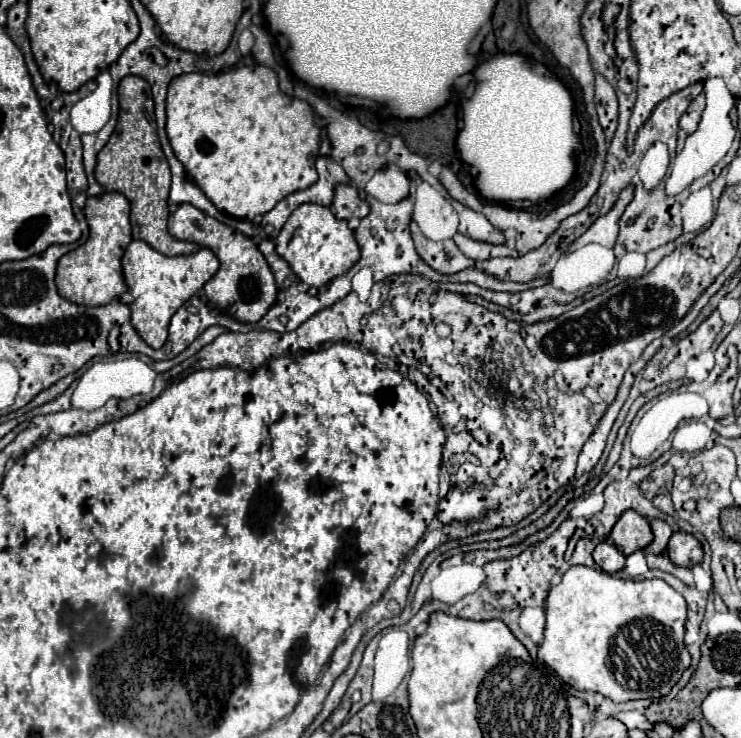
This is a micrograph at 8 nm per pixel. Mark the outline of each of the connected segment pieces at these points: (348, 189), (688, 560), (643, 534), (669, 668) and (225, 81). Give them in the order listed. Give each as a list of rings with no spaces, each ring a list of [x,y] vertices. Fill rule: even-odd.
[[[340,186],[336,188],[336,200],[332,202],[332,210],[336,214],[336,218],[342,220],[350,220],[352,216],[364,218],[370,212],[370,206],[360,198],[356,186]]]
[[[674,532],[668,540],[666,546],[666,554],[668,558],[676,564],[676,566],[692,566],[698,564],[704,556],[702,552],[702,544],[688,532]]]
[[[626,510],[618,522],[614,524],[610,538],[614,542],[614,546],[624,554],[632,554],[640,548],[646,548],[652,542],[652,530],[648,524],[648,518],[640,516],[634,510]]]
[[[572,566],[560,580],[560,584],[552,586],[548,590],[546,596],[546,628],[544,628],[544,640],[538,646],[538,658],[548,664],[568,686],[576,688],[576,690],[588,690],[588,692],[598,692],[614,702],[628,702],[628,700],[640,700],[640,698],[652,698],[658,700],[664,694],[668,694],[672,690],[672,686],[678,682],[678,678],[682,676],[682,672],[690,666],[690,654],[682,642],[684,638],[684,622],[686,622],[686,602],[684,598],[672,588],[668,586],[664,580],[622,580],[618,576],[610,576],[608,572],[602,570],[592,570],[588,566]]]
[[[240,66],[220,74],[182,74],[168,88],[166,114],[166,132],[176,158],[222,212],[254,220],[270,212],[288,194],[308,188],[318,180],[314,162],[320,148],[320,128],[314,122],[314,110],[308,102],[284,96],[278,88],[276,72],[268,66]]]

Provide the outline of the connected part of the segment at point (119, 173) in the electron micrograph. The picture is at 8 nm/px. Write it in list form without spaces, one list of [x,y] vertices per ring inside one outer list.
[[[126,76],[118,84],[120,98],[120,116],[114,134],[108,144],[98,154],[96,164],[96,180],[108,192],[120,192],[130,200],[132,214],[132,234],[134,240],[144,240],[156,252],[166,256],[178,254],[194,254],[200,250],[198,244],[176,240],[168,234],[168,192],[170,192],[170,166],[160,148],[160,140],[156,134],[156,116],[154,116],[154,100],[150,84],[140,76]]]

